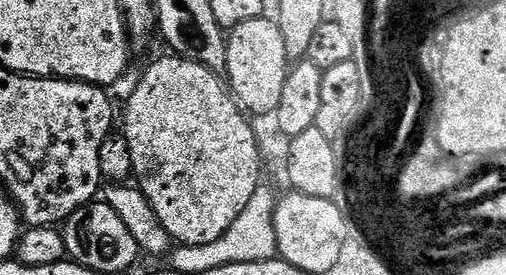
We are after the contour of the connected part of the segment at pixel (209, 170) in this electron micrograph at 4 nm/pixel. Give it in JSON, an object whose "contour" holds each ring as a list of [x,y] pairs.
{"contour":[[[166,55],[160,60],[153,61],[144,70],[139,85],[132,90],[131,97],[127,100],[127,109],[124,112],[122,109],[121,112],[121,133],[128,140],[134,183],[145,194],[153,214],[157,214],[161,226],[165,226],[165,230],[171,235],[172,241],[189,248],[205,246],[209,242],[217,242],[217,238],[221,238],[221,234],[225,234],[225,230],[229,230],[229,226],[233,226],[233,222],[237,222],[241,210],[245,210],[249,198],[253,198],[253,194],[261,186],[261,180],[259,180],[259,140],[255,137],[254,130],[251,129],[250,122],[252,123],[252,121],[248,119],[244,109],[240,107],[234,95],[228,91],[224,81],[216,73],[203,67],[202,64],[186,60],[184,56]]]}

